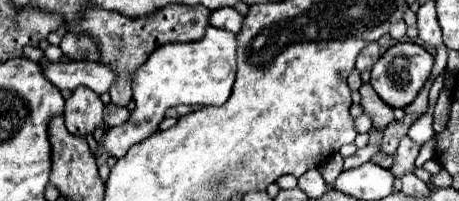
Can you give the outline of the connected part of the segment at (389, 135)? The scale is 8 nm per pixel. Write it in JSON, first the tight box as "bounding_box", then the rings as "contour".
{"bounding_box":[381,114,417,156],"contour":[[[405,114],[405,120],[401,122],[391,122],[391,126],[387,126],[387,130],[383,132],[383,140],[381,140],[381,152],[393,156],[397,146],[399,146],[399,140],[407,134],[409,126],[417,120],[417,114]]]}

